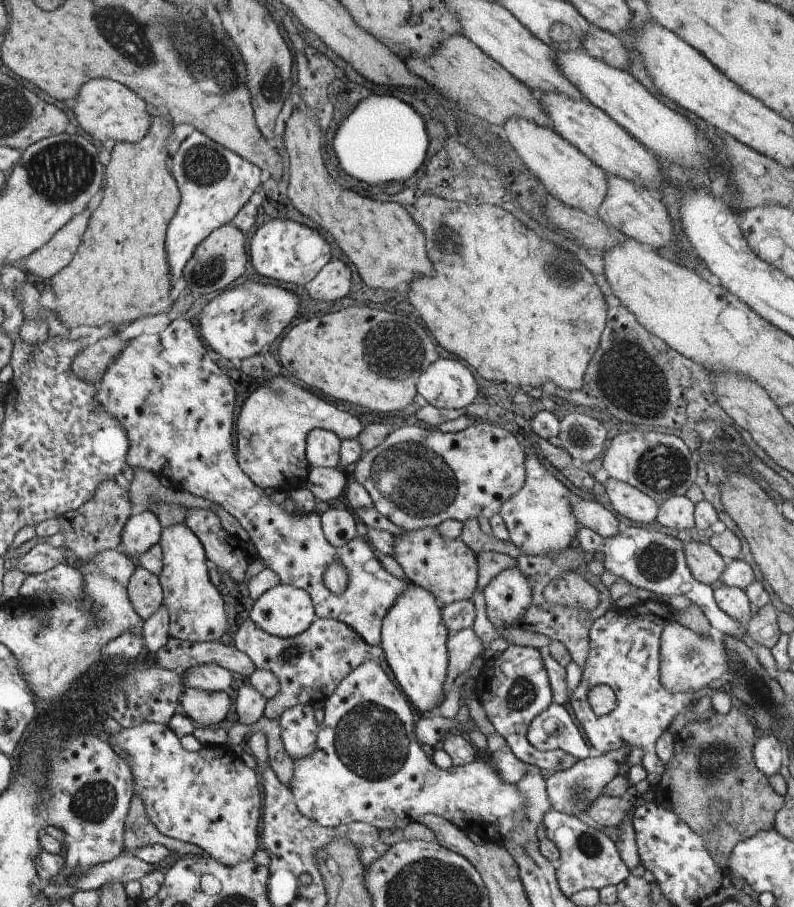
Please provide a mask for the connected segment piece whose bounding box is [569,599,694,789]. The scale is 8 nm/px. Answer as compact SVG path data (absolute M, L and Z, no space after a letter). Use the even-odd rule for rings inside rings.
M654 599L638 601L632 608L611 608L597 618L589 630L589 653L583 668L582 680L569 696L574 718L582 726L587 743L597 754L606 754L622 746L644 750L642 766L648 771L647 779L655 789L665 776L668 764L662 762L655 751L656 741L672 720L689 709L693 692L670 694L661 683L661 634L668 622L674 620L668 603ZM606 684L614 690L616 708L598 715L592 712L588 692L594 686Z

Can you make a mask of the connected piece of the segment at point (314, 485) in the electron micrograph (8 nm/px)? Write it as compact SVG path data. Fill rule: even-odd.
M310 467L306 487L320 501L328 501L344 492L346 478L342 468Z

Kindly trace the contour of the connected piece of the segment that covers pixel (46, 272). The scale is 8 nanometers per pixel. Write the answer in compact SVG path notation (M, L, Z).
M86 208L82 213L76 214L70 222L67 222L53 238L41 246L37 252L26 257L21 267L42 278L48 283L54 274L60 272L65 266L68 266L77 254L78 246L82 242L82 234L86 230L86 223L90 210Z

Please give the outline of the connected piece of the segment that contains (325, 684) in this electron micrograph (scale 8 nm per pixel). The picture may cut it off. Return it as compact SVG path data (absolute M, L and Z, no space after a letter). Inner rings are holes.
M317 618L308 630L292 638L268 634L248 619L240 625L234 640L236 651L249 655L255 669L269 670L280 681L280 692L267 699L263 715L277 721L285 710L293 706L324 702L337 690L341 681L364 662L374 660L380 664L383 657L386 658L380 645L371 645L354 627L334 618Z

